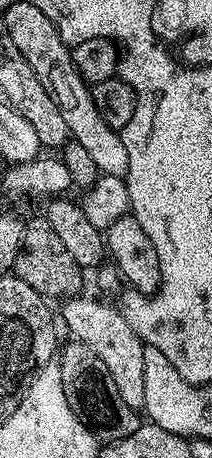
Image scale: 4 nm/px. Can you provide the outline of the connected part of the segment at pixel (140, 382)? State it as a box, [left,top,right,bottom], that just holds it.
[62,295,145,410]

